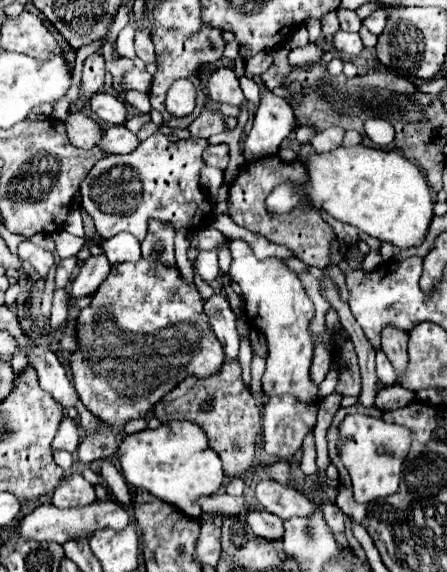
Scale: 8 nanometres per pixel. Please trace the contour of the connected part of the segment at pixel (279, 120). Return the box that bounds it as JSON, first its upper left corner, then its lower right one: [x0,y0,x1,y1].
[242,92,296,162]

